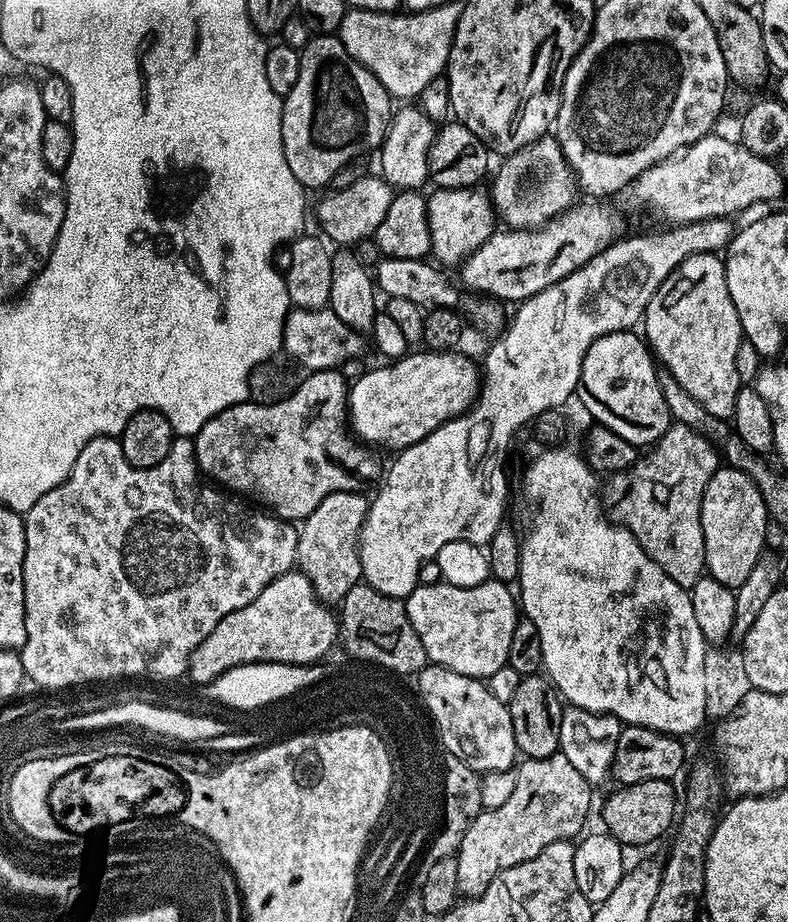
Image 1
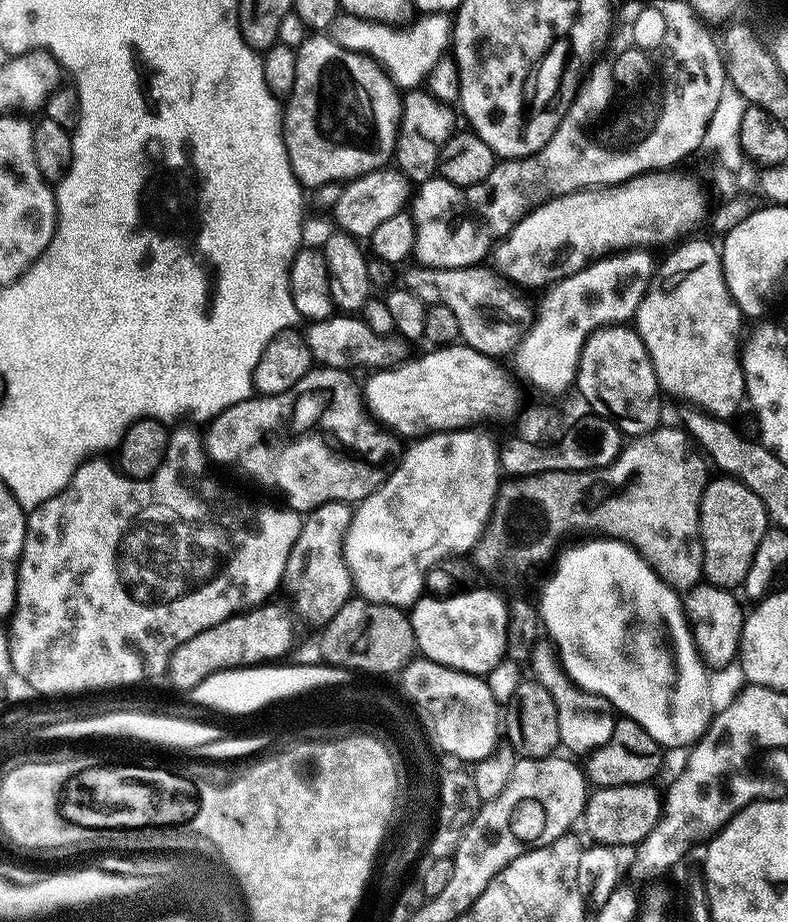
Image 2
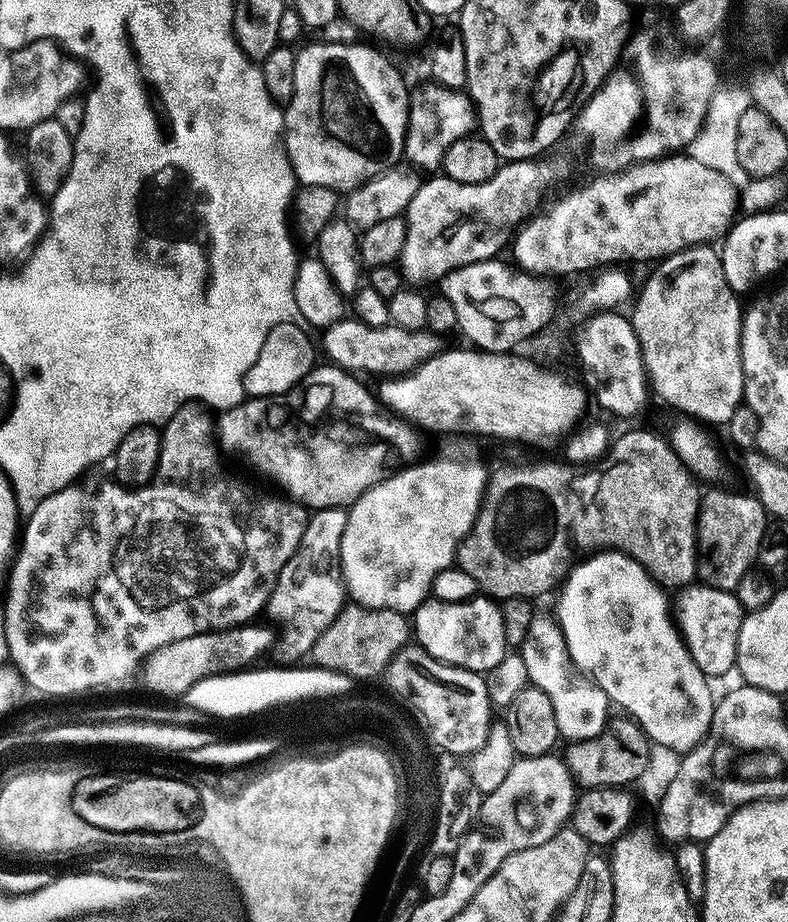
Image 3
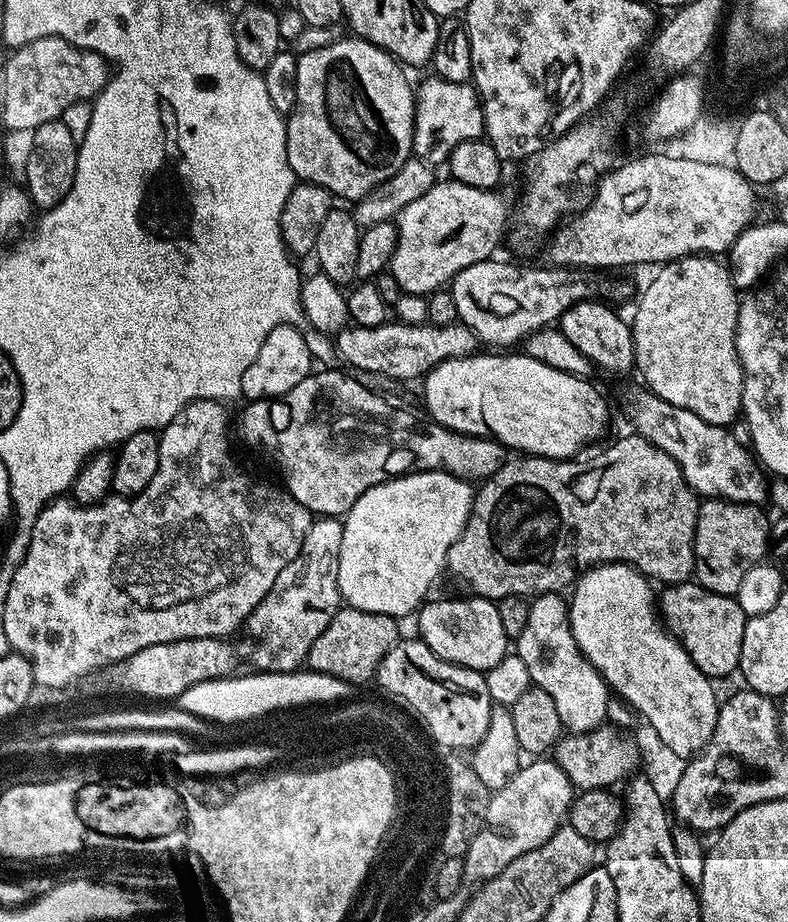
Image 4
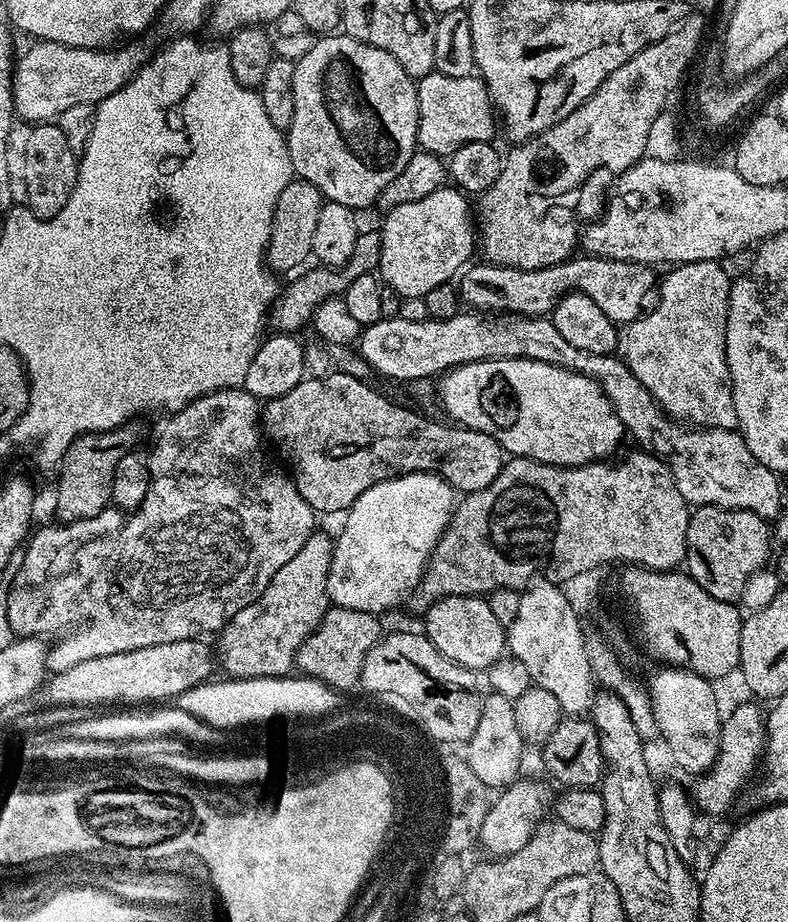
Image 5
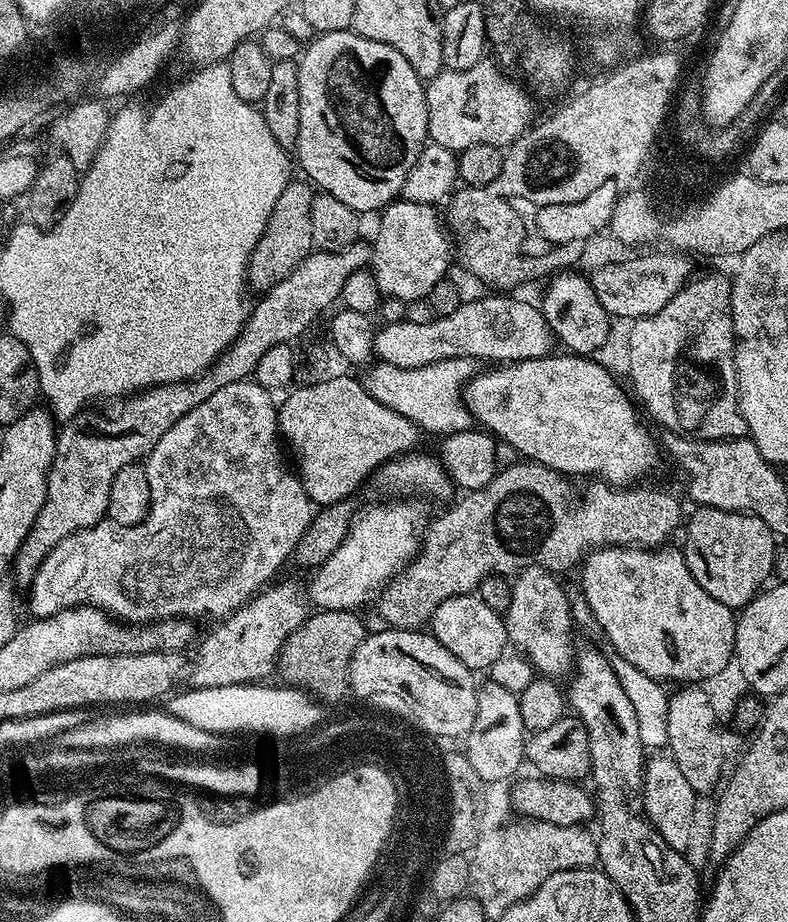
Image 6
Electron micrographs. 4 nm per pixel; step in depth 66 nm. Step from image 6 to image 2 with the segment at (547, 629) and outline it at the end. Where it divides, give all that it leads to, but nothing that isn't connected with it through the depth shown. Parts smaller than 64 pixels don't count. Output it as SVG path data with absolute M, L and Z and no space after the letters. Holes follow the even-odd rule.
M538 646L532 655L530 661L531 675L542 686L546 686L546 690L550 690L550 694L554 698L554 706L558 706L558 734L561 745L565 749L568 747L569 753L586 752L585 754L592 754L610 742L610 734L614 734L614 726L617 721L614 709L602 697L580 689L561 668L555 647L544 647Z

